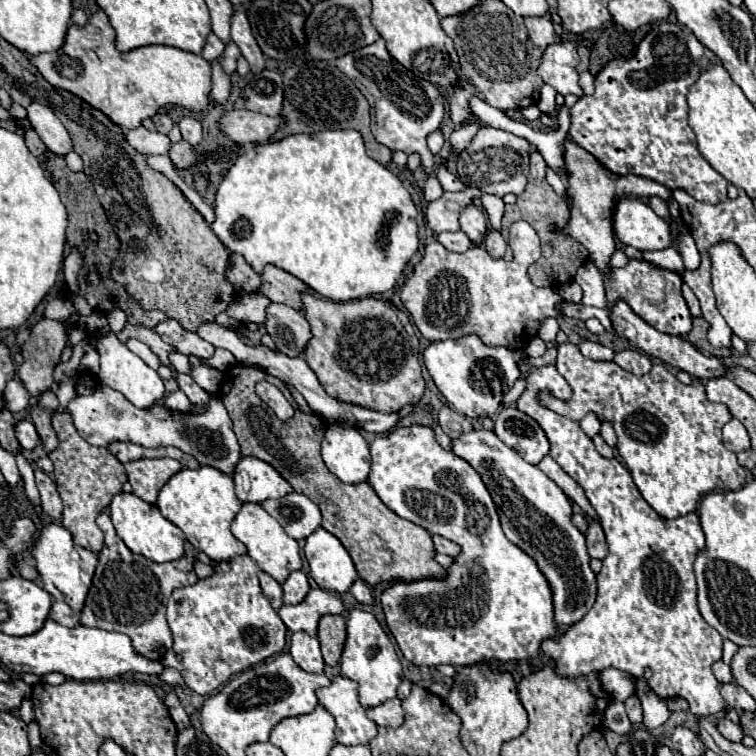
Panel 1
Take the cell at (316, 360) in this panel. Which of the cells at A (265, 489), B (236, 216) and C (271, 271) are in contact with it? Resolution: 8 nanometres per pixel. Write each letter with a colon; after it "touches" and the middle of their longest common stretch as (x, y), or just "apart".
A: apart
B: touches (339, 301)
C: touches (301, 300)

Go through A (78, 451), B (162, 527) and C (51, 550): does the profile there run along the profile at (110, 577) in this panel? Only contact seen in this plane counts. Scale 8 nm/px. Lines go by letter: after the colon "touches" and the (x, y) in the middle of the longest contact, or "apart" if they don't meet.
A: touches (100, 530)
B: touches (138, 553)
C: touches (91, 582)

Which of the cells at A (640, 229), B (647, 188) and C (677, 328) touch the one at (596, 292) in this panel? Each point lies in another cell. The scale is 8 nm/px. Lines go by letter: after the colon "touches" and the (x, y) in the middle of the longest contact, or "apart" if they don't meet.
A: apart
B: touches (596, 267)
C: touches (605, 291)

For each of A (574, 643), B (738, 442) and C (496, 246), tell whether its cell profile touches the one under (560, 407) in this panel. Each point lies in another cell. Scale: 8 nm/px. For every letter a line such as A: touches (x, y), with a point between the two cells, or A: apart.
A: touches (557, 398)
B: touches (722, 439)
C: apart

